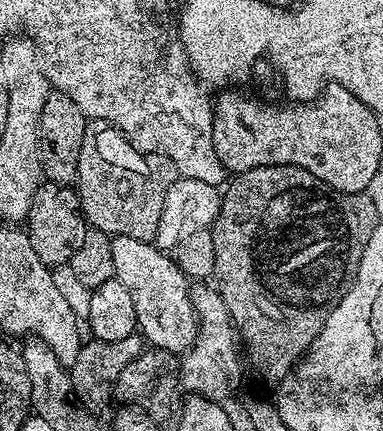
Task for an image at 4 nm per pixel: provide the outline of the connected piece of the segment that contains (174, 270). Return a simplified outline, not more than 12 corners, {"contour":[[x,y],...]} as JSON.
{"contour":[[113,237],[115,280],[149,346],[196,341],[189,278],[152,241]]}

